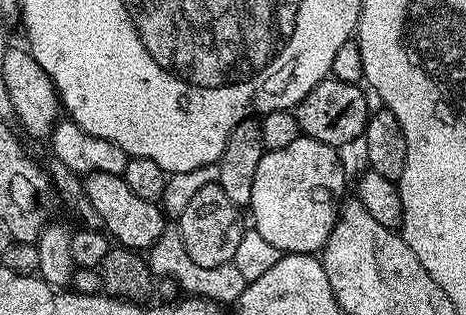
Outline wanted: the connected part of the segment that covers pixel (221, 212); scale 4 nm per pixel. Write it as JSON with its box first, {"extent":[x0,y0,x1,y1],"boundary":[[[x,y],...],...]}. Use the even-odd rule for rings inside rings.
{"extent":[179,183,247,267],"boundary":[[[210,183],[199,186],[190,195],[189,202],[182,207],[179,218],[183,244],[192,261],[202,267],[216,267],[232,262],[240,237],[247,228],[246,222],[241,222],[241,213],[242,210],[235,203],[231,203],[231,199],[227,199],[221,185]]]}

